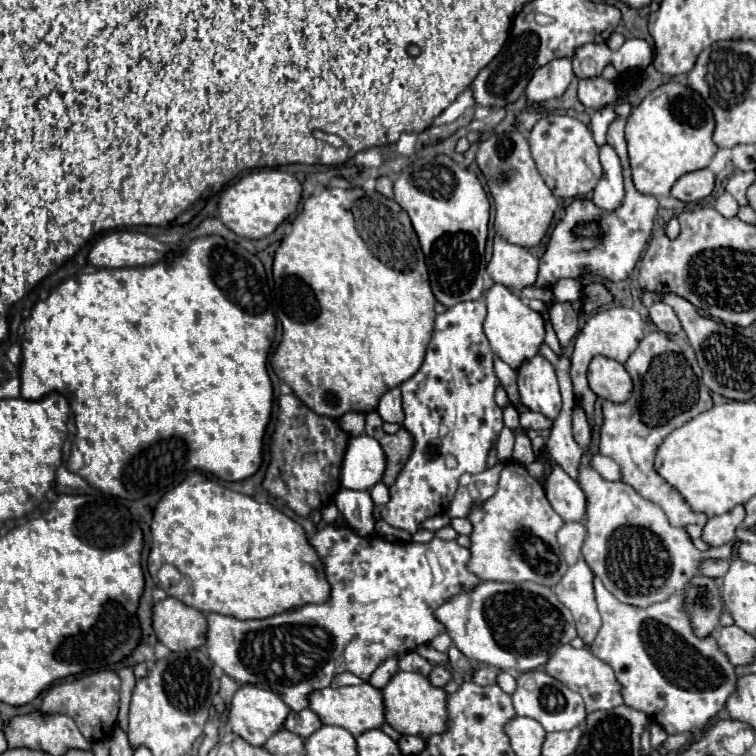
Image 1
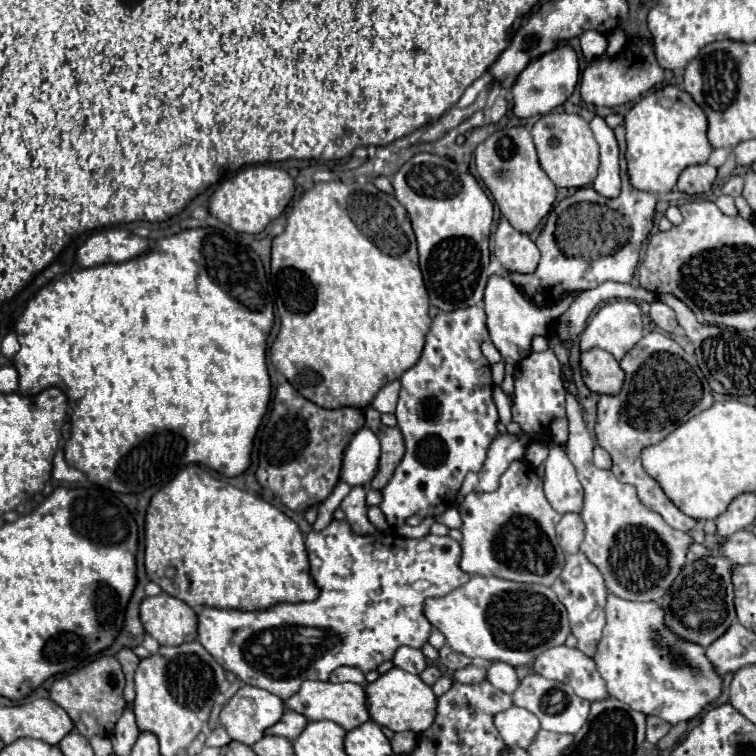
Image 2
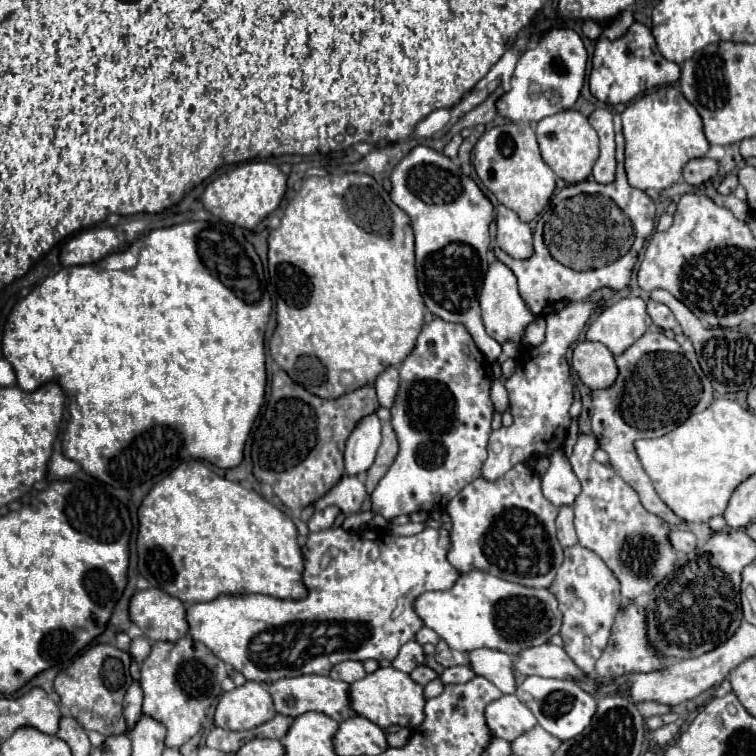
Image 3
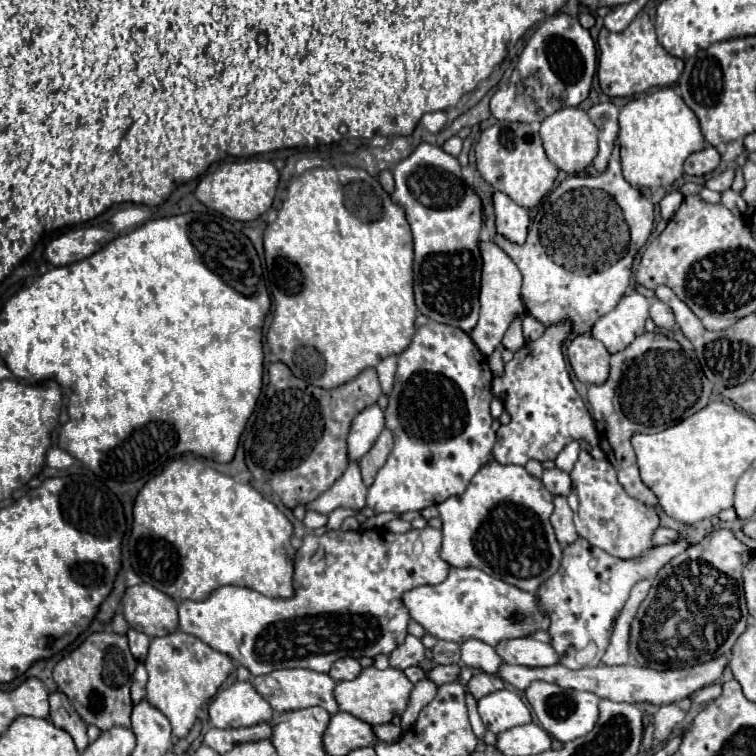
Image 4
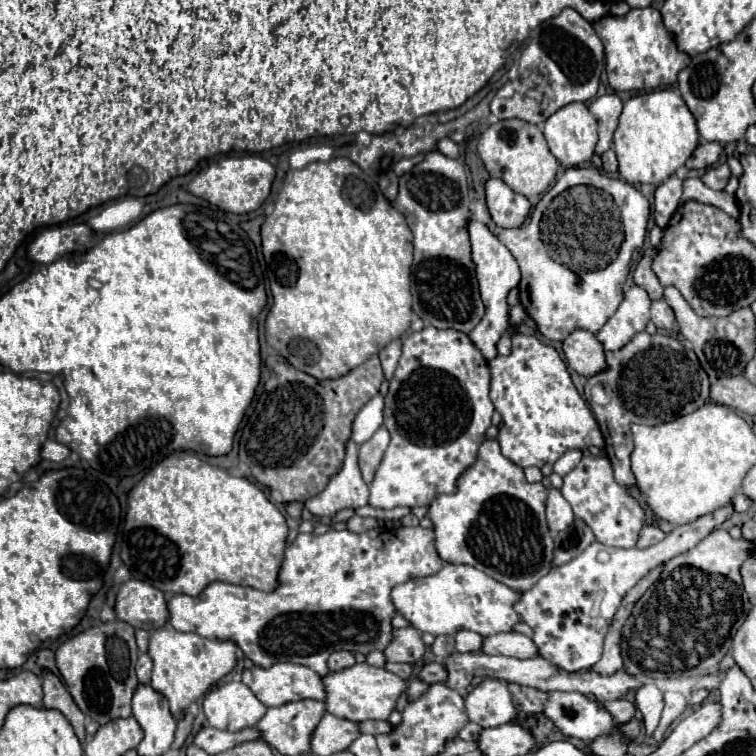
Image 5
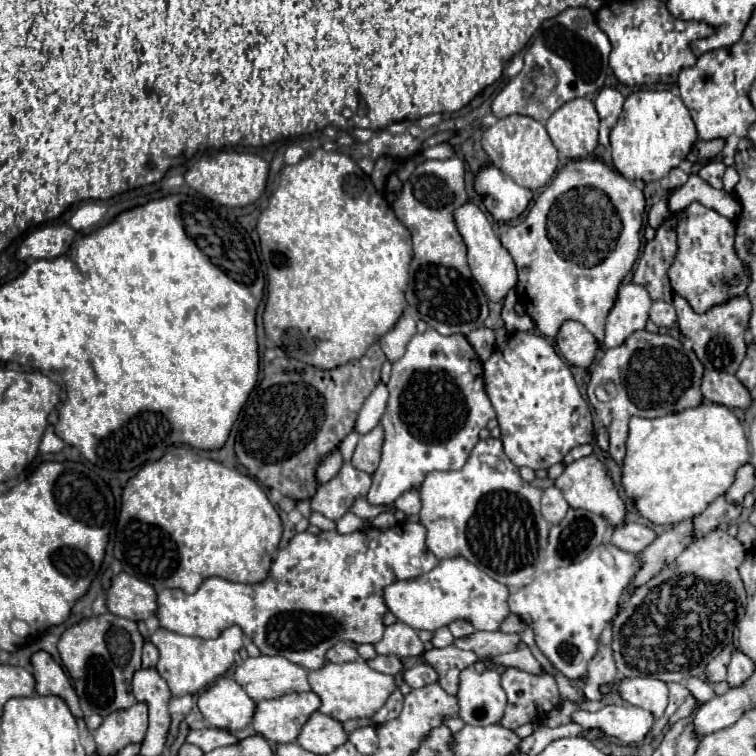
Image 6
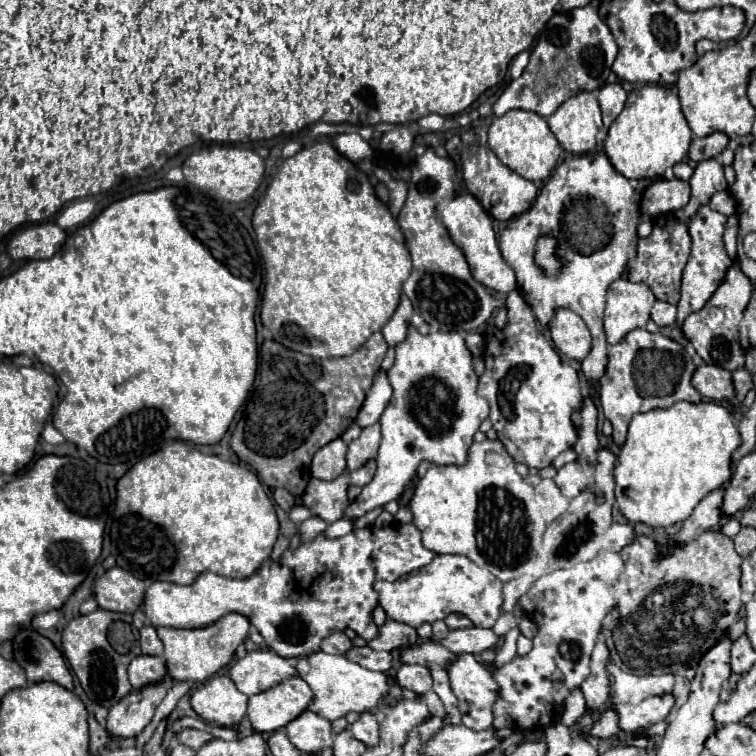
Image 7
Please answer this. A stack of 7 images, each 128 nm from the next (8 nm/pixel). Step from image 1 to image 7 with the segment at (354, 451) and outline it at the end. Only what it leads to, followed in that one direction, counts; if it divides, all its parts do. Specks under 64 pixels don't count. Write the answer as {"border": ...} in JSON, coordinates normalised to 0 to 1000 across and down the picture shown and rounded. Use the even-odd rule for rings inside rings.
{"border":[[[503,489],[503,492],[497,495],[495,508],[492,508],[492,513],[489,513],[489,519],[487,519],[487,524],[484,524],[484,529],[481,529],[481,534],[479,534],[476,548],[474,548],[474,556],[471,556],[474,563],[484,566],[484,563],[497,561],[497,558],[500,558],[500,550],[503,550],[505,542],[508,542],[508,537],[516,532],[519,519],[521,519],[521,516],[519,516],[519,511],[513,508],[511,492]]]}

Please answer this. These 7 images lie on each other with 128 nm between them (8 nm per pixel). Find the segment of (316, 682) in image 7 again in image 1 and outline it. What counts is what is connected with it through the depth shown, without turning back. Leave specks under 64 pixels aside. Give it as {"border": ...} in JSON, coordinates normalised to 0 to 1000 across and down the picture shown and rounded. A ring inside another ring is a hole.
{"border":[[[529,886],[505,910],[505,921],[508,921],[511,955],[529,971],[548,971],[548,974],[566,976],[569,971],[587,968],[590,944],[593,944],[590,942],[590,915],[585,910],[571,907],[563,894],[556,894],[553,889]]]}

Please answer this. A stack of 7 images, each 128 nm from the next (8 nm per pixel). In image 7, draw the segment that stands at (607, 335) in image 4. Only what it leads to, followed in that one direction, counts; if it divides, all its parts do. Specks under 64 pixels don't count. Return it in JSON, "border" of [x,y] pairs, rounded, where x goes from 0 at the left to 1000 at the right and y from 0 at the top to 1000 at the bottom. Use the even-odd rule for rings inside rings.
{"border":[[[812,370],[804,384],[804,405],[802,405],[802,450],[804,455],[820,452],[831,439],[841,434],[852,434],[860,423],[860,410],[868,394],[860,381],[849,373],[839,376],[831,370]]]}

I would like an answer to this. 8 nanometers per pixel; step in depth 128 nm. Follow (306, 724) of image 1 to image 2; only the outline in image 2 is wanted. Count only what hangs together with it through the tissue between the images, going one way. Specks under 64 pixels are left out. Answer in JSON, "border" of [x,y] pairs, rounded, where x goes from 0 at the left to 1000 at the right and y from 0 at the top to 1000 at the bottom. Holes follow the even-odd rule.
{"border":[[[378,939],[376,947],[370,950],[370,955],[354,963],[354,974],[368,971],[368,974],[376,974],[376,976],[381,976],[381,979],[389,979],[389,976],[402,966],[402,958],[405,958],[405,955],[407,955],[407,952],[405,952],[402,947],[397,947],[394,942]]]}

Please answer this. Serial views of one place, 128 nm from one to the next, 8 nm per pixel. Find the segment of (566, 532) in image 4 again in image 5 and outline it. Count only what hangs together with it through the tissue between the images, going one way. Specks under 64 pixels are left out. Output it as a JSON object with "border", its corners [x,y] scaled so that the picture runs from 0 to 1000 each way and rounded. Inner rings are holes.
{"border":[[[728,646],[725,659],[722,659],[722,685],[730,704],[741,704],[741,698],[751,698],[751,693],[757,693],[759,688],[754,667],[733,646]]]}

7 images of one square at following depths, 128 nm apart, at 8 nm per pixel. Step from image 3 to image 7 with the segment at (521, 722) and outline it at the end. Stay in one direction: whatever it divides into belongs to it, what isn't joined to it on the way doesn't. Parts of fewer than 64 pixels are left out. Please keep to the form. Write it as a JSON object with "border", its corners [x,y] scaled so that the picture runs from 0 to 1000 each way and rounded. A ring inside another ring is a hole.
{"border":[[[608,865],[601,870],[601,876],[593,881],[593,897],[595,910],[606,925],[606,938],[611,944],[611,956],[630,967],[652,962],[651,931],[661,921],[661,907],[651,897],[651,886],[640,878],[635,878],[624,865]]]}

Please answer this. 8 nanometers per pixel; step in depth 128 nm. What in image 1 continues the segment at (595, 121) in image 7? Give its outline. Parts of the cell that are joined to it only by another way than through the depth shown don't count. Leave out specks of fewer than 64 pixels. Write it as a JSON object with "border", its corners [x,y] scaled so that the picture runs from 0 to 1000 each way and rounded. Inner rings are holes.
{"border":[[[730,151],[714,156],[701,172],[698,188],[712,228],[735,262],[767,262],[780,257],[791,243],[796,233],[791,193],[783,183],[783,172],[772,167],[765,156],[757,156],[751,151]]]}

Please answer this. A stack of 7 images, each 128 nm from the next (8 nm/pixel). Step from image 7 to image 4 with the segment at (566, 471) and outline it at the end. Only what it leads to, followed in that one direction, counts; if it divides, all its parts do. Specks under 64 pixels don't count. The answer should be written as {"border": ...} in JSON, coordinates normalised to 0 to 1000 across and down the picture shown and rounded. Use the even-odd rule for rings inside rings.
{"border":[[[775,595],[767,598],[759,622],[754,624],[757,648],[749,656],[757,677],[765,709],[775,712],[783,722],[802,728],[810,735],[836,738],[862,725],[862,704],[870,698],[870,683],[865,672],[831,656],[815,635],[815,622],[804,608],[788,608]]]}

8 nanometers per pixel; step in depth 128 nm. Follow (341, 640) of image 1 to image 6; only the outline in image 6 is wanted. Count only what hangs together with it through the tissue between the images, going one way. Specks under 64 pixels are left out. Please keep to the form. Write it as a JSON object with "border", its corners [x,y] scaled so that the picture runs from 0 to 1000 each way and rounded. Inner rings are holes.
{"border":[[[529,690],[513,701],[483,697],[455,709],[447,704],[423,704],[421,709],[410,704],[392,706],[384,714],[384,720],[365,733],[354,765],[336,775],[280,762],[272,765],[257,786],[246,786],[238,778],[217,778],[214,783],[209,783],[206,791],[206,815],[212,820],[212,828],[233,839],[286,844],[299,828],[315,825],[323,833],[323,839],[333,844],[333,849],[344,857],[347,865],[376,868],[384,876],[407,886],[423,884],[423,878],[429,878],[431,860],[450,847],[471,852],[497,852],[505,847],[505,817],[513,807],[505,791],[505,778],[524,767],[542,767],[561,757],[569,757],[579,746],[579,741],[563,725],[563,698],[553,690]]]}

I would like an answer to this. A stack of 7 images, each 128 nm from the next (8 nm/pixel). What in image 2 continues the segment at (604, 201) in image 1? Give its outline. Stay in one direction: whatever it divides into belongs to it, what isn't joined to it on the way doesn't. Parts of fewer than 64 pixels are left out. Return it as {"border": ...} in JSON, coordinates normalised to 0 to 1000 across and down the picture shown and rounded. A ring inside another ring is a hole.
{"border":[[[786,153],[780,169],[788,180],[794,201],[794,222],[786,238],[788,254],[802,262],[812,262],[820,257],[820,225],[817,225],[817,188],[812,183],[812,172],[802,164],[796,153]]]}

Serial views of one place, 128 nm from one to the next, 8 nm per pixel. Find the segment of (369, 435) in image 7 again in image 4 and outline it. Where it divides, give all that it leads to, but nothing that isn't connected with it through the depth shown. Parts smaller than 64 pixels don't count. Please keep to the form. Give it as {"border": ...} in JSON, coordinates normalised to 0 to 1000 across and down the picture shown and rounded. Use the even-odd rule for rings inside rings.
{"border":[[[513,566],[505,569],[505,574],[500,577],[500,582],[495,585],[495,590],[489,593],[489,598],[484,598],[474,614],[476,614],[476,622],[479,622],[479,635],[484,643],[489,643],[497,632],[497,624],[508,616],[516,595],[519,595],[519,571]]]}

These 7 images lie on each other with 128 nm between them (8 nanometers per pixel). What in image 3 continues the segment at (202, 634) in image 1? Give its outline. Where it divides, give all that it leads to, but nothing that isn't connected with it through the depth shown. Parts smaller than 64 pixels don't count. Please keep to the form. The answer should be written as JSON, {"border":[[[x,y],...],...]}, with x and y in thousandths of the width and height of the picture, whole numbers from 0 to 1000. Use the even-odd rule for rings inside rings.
{"border":[[[209,778],[183,780],[172,791],[172,820],[190,836],[201,849],[222,847],[233,849],[249,839],[246,802],[230,788]]]}

